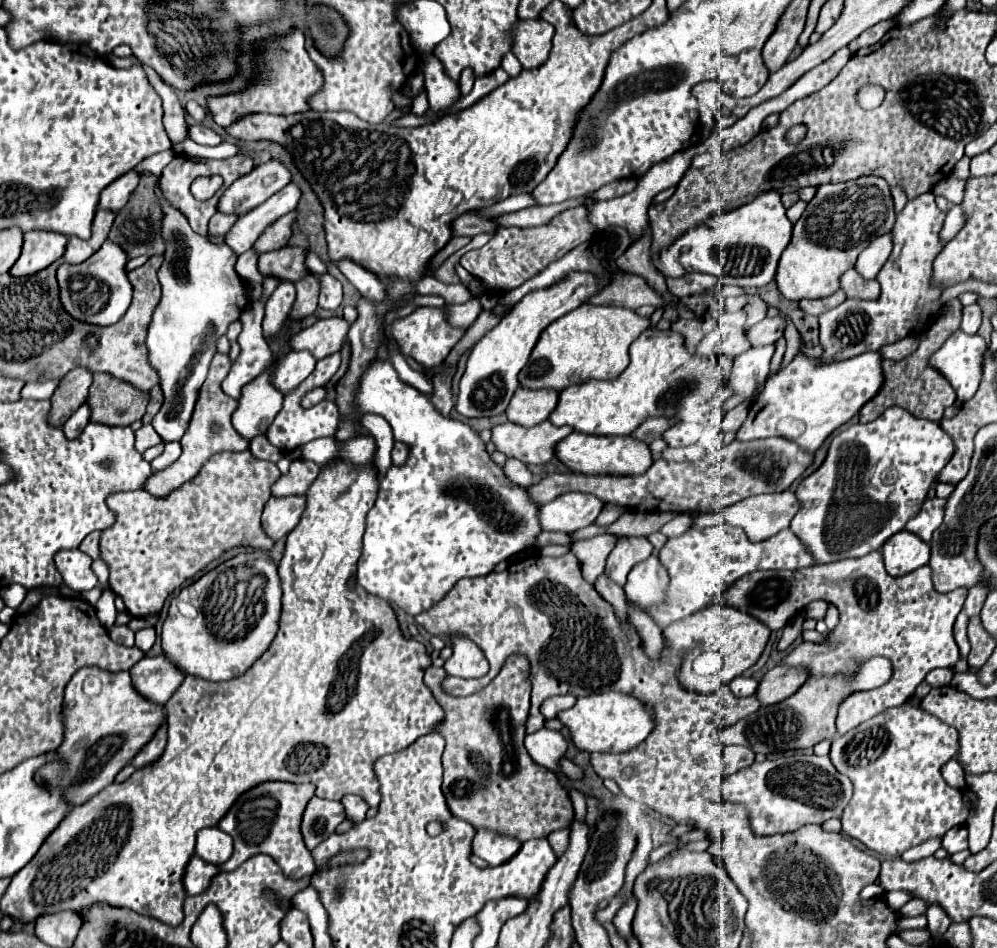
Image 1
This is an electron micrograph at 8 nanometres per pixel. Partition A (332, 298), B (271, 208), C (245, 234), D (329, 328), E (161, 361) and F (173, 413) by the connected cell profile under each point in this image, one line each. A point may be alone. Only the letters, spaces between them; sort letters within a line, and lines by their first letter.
A
B C
D
E F

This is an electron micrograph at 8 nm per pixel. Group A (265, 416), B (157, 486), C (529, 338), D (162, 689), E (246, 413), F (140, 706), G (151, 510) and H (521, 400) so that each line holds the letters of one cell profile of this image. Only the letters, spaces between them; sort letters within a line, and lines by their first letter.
A E
B
C
D
F
G
H

